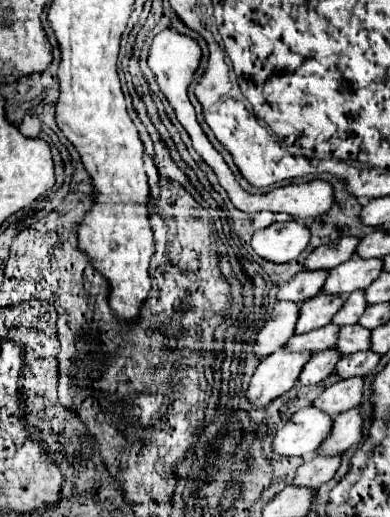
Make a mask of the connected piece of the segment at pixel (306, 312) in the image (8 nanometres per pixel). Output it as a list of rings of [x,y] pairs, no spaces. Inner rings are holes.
[[[322,291],[316,297],[302,301],[296,333],[308,333],[320,329],[322,325],[328,325],[332,317],[342,309],[342,305],[344,305],[342,295],[330,295]]]

